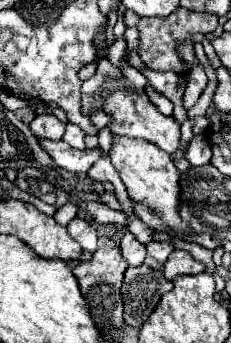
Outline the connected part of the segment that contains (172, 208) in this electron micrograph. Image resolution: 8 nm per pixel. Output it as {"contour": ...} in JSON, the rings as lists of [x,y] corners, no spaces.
{"contour":[[[114,137],[112,149],[108,155],[110,155],[110,161],[116,167],[122,183],[126,185],[126,191],[132,201],[140,201],[140,203],[148,205],[150,209],[154,209],[162,217],[162,221],[166,225],[170,225],[172,229],[190,231],[190,227],[184,225],[184,221],[178,215],[180,171],[174,167],[172,157],[168,153],[164,153],[162,149],[158,149],[156,145],[152,145],[148,141],[130,139],[130,137]]]}

